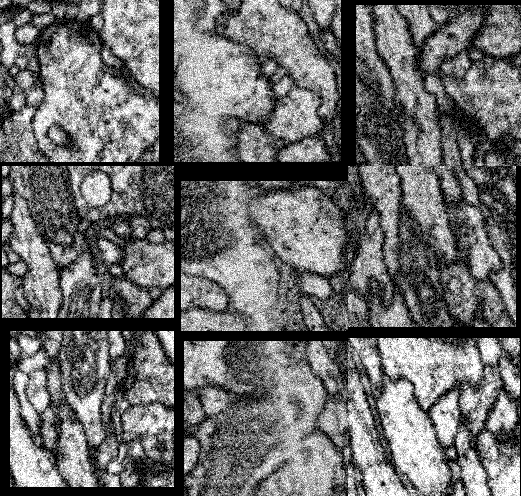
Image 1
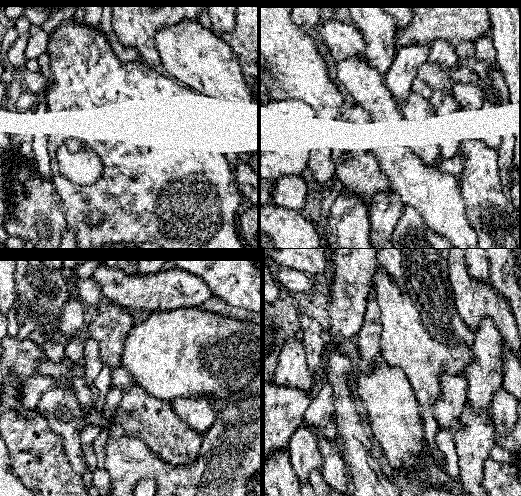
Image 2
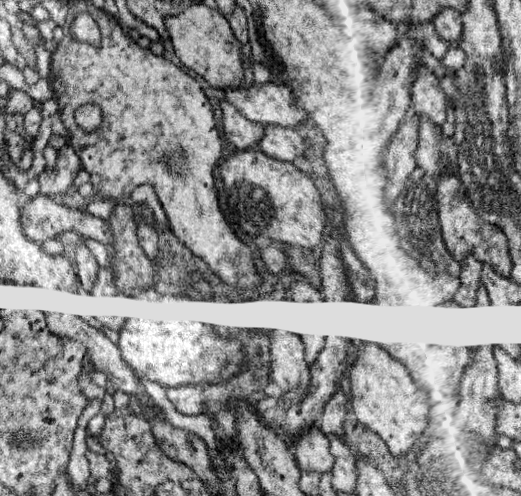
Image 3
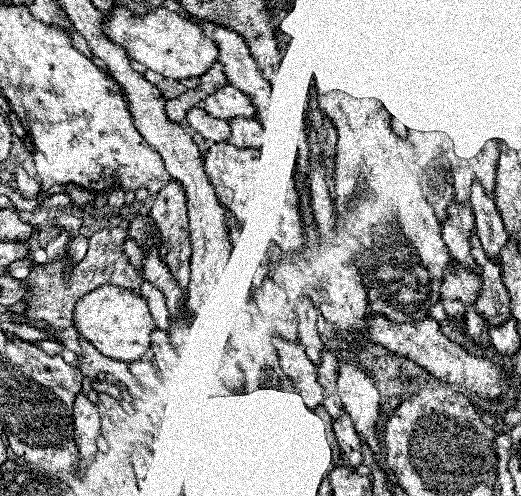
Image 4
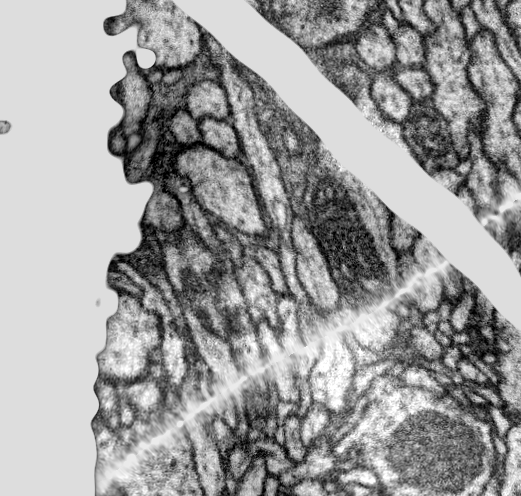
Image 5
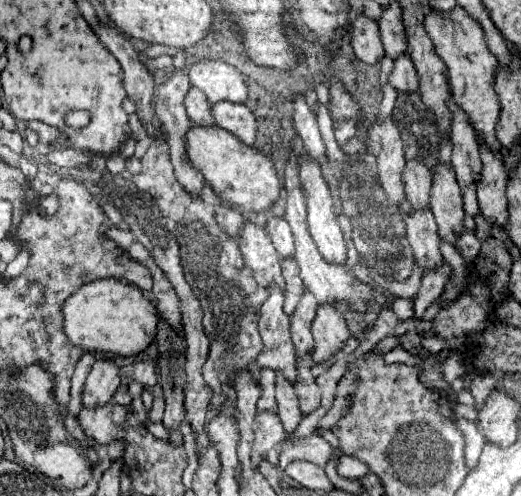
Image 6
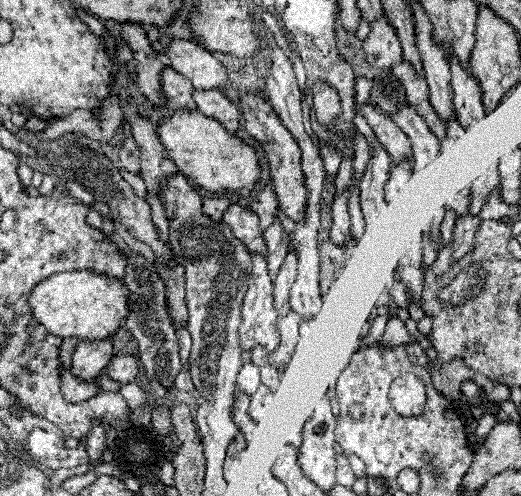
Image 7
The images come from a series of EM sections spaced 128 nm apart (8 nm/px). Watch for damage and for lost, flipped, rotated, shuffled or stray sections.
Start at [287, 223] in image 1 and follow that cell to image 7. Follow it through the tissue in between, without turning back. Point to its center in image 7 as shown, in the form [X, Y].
[202, 149]

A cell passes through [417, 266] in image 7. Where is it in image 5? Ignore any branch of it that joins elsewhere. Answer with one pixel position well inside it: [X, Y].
[394, 102]

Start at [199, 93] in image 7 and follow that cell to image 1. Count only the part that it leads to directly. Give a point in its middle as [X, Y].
[310, 154]

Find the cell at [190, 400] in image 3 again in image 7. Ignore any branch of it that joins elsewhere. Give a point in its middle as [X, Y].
[122, 368]

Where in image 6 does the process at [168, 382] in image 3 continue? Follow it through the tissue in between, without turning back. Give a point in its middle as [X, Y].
[107, 316]

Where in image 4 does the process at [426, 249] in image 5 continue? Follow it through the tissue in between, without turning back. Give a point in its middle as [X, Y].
[493, 303]

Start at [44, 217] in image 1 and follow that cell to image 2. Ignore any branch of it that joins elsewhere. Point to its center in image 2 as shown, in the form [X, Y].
[38, 213]

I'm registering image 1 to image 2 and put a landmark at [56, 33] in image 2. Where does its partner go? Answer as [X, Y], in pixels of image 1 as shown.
[43, 38]

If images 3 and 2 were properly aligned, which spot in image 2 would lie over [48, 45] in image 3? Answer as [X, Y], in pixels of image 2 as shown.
[33, 62]

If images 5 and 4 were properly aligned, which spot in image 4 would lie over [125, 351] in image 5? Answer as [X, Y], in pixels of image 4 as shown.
[117, 338]

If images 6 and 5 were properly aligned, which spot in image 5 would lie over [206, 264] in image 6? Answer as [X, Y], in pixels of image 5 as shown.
[192, 271]

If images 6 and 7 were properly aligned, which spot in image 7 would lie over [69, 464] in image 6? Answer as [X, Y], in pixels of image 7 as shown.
[47, 448]

